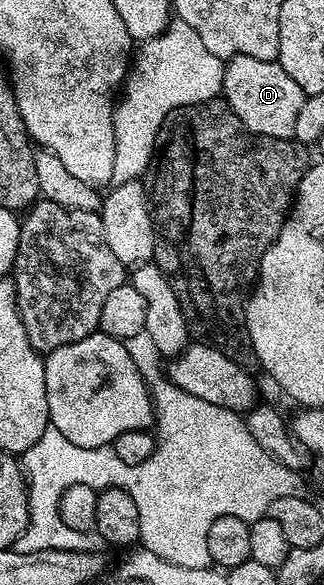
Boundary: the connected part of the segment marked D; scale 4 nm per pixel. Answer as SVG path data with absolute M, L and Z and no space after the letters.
M238 55L225 64L221 98L240 117L246 130L264 139L293 139L296 117L307 101L307 95L284 73L276 61L256 61L256 57Z

